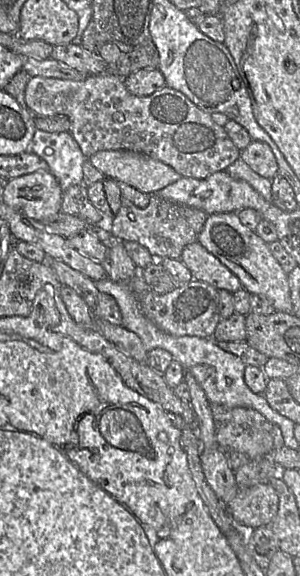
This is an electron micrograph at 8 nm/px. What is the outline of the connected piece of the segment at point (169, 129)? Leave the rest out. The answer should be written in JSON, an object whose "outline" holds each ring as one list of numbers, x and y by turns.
{"outline":[[112,74,90,75,86,77,84,80,80,80,80,81,37,76,37,77,31,77,27,83,27,86,25,89,25,103,26,103,26,108,34,116,43,116,43,117,52,117,57,115,67,116,71,122,71,127,69,132,73,136,77,144,79,145,82,153,87,158,90,158,91,156,93,156,95,153,99,151,128,150,128,151,142,153,153,159,159,160,171,166,182,177,193,178,193,179,205,179,206,177,208,177,209,175,213,173,216,173,219,171,225,171,229,165,234,163,241,156,241,150,239,150,231,141,231,139,228,137,226,131,224,130,224,127,216,124,212,120,211,114,206,113,200,108,198,108,183,93,169,87,164,87,163,89,156,91,149,96,140,97,140,96,135,96,131,94,127,90,124,84,124,78,113,76]]}

